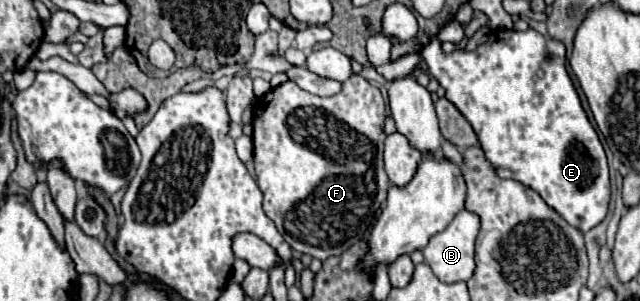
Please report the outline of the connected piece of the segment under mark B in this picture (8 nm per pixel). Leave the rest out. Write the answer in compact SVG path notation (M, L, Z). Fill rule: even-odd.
M459 211L455 219L447 225L445 231L437 233L429 245L423 249L425 263L433 269L439 281L443 283L459 283L459 281L469 281L475 271L475 237L479 231L479 217L469 211Z

